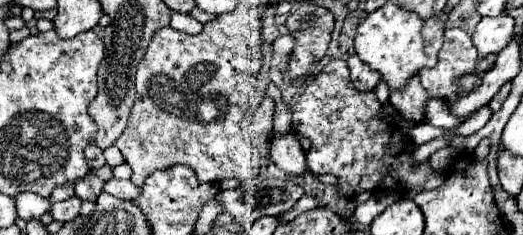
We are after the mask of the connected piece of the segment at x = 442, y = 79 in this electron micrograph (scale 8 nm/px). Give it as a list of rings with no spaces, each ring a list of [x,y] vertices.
[[[461,28],[445,32],[445,42],[439,52],[439,62],[433,68],[421,70],[421,84],[431,98],[449,98],[457,92],[459,82],[455,80],[461,72],[471,72],[483,76],[493,68],[495,58],[489,56],[481,66],[477,66],[477,50],[473,48],[471,38]]]

